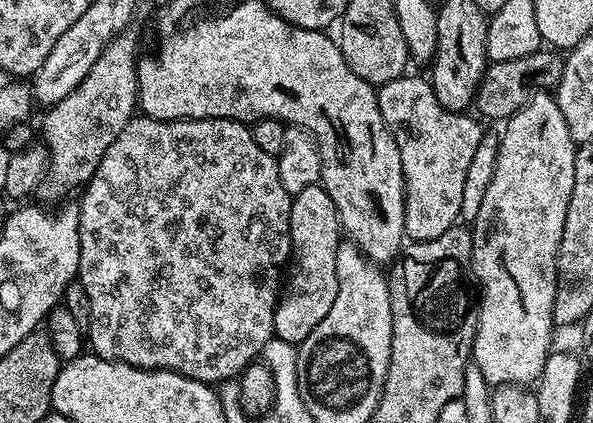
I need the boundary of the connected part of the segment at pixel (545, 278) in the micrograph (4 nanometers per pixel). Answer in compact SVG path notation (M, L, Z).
M539 90L530 97L530 101L510 119L505 121L506 133L501 133L498 141L498 153L496 154L496 174L492 174L492 182L484 193L484 202L480 202L480 214L472 221L472 273L477 287L480 289L478 300L478 329L474 339L474 351L472 363L478 367L480 374L484 374L487 384L497 386L499 384L521 384L530 386L537 381L544 370L546 357L552 351L550 335L556 331L552 306L558 289L558 251L564 234L564 218L568 218L568 198L572 198L572 182L574 181L574 154L576 145L572 134L568 134L568 122L564 122L564 114L560 114L560 106L557 99L549 91Z

